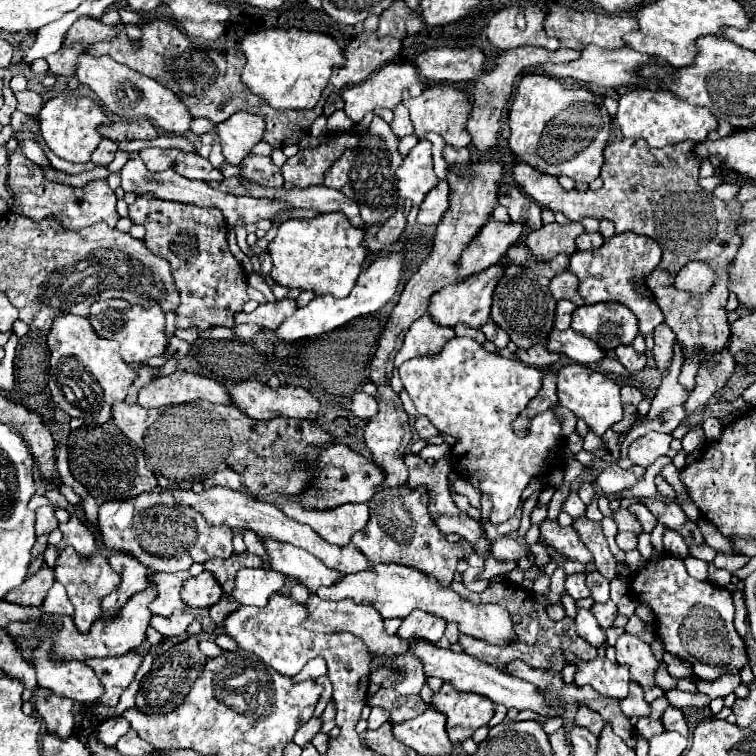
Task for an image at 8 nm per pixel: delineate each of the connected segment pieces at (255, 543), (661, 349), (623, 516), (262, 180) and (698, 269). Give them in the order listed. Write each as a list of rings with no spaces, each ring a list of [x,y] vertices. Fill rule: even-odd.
[[[244,530],[243,540],[246,545],[246,551],[259,556],[264,562],[263,567],[267,570],[271,570],[270,558],[260,538],[252,532],[252,530]]]
[[[662,324],[654,330],[654,360],[656,360],[656,366],[660,368],[662,374],[666,374],[666,368],[670,364],[670,358],[672,358],[672,346],[674,346],[674,334],[670,330],[670,326]]]
[[[628,508],[619,509],[614,512],[612,518],[617,525],[618,531],[631,531],[634,534],[640,534],[642,532],[640,522],[636,520],[636,516]]]
[[[248,154],[242,160],[242,172],[240,176],[248,182],[254,182],[264,188],[282,188],[282,172],[274,162],[266,156]]]
[[[690,262],[690,264],[686,264],[678,272],[678,276],[676,276],[676,288],[706,294],[708,288],[714,284],[714,280],[716,280],[716,276],[714,276],[714,272],[712,272],[712,268],[708,264]]]

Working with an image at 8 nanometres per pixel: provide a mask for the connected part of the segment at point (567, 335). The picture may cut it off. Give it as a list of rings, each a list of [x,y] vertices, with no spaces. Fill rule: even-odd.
[[[552,330],[548,338],[548,350],[566,354],[570,360],[586,364],[586,366],[598,364],[604,358],[604,352],[600,350],[600,346],[596,346],[596,342],[592,342],[590,338],[574,330],[564,330],[564,332]]]

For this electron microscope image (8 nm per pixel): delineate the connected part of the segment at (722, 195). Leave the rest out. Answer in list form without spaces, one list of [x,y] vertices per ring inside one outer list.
[[[720,184],[716,190],[714,190],[714,194],[720,198],[720,200],[734,200],[736,198],[736,194],[738,194],[738,186],[734,186],[734,184]]]

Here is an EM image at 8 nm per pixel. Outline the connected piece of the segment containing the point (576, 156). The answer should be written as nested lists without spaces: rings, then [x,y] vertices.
[[[526,74],[516,90],[514,102],[510,106],[508,114],[510,122],[510,138],[508,146],[514,152],[516,160],[530,164],[534,170],[550,176],[570,176],[576,182],[592,182],[594,178],[600,176],[600,168],[604,164],[604,146],[610,136],[612,128],[612,118],[608,116],[602,96],[596,96],[588,92],[586,88],[566,88],[560,84],[556,78],[544,76],[544,74]]]

